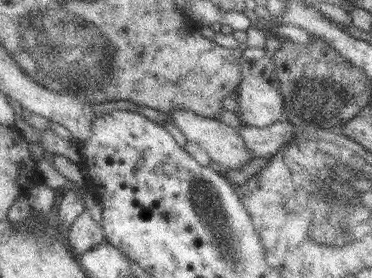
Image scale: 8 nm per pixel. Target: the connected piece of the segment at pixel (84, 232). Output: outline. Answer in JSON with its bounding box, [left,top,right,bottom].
[69,211,107,256]

